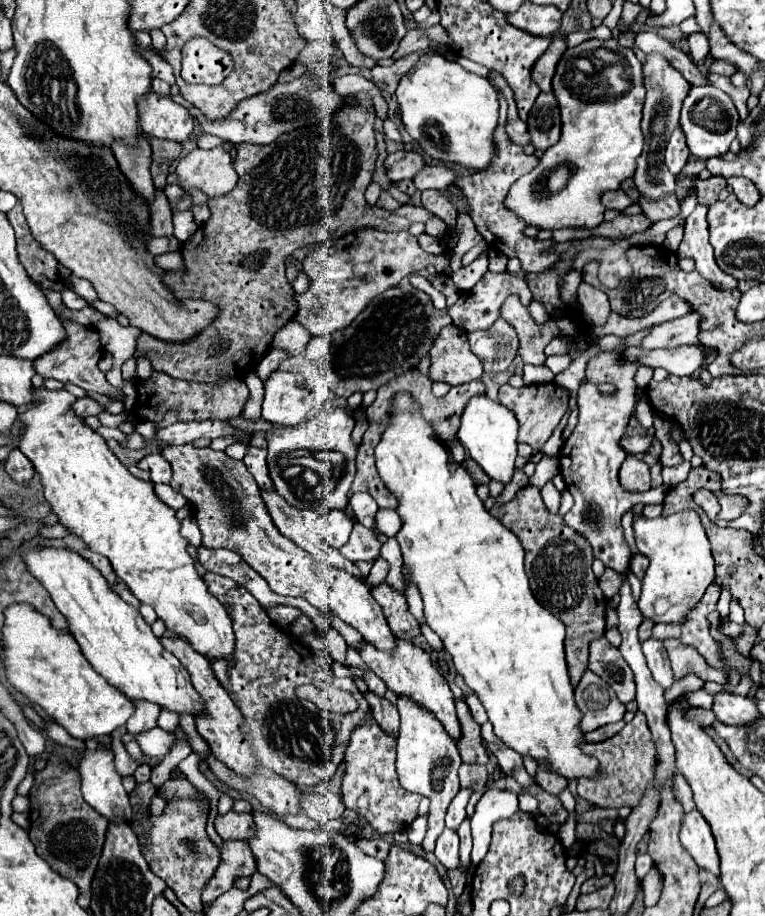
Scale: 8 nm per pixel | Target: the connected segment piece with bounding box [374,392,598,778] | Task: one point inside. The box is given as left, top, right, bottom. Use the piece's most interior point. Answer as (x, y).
(469, 569)

